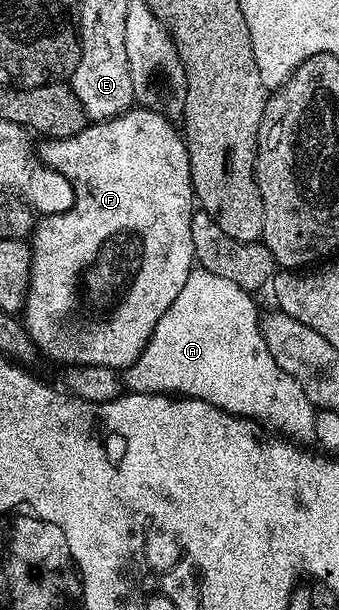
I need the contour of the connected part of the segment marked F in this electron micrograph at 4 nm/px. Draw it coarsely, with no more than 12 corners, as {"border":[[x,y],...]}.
{"border":[[133,108],[41,141],[76,193],[22,321],[126,368],[194,268],[184,135]]}

